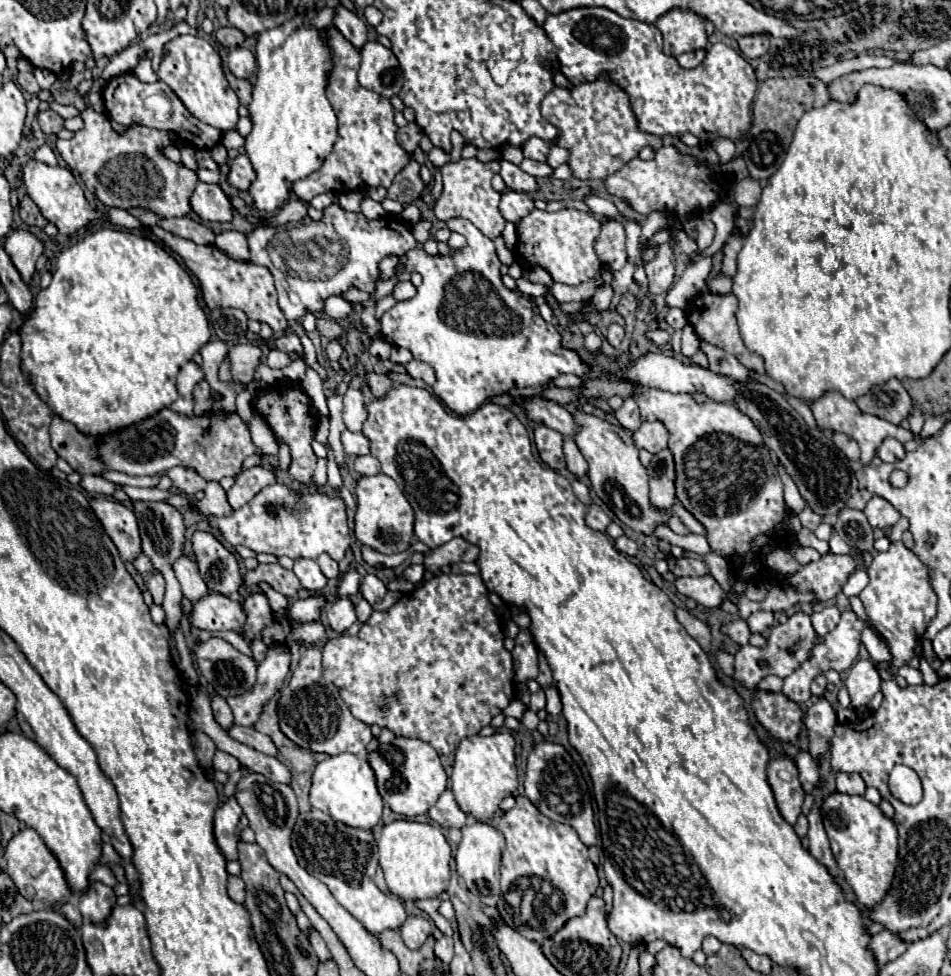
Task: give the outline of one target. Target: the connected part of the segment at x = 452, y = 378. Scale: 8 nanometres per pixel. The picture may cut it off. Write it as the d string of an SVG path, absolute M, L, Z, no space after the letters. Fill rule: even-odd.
M468 219L466 241L468 245L452 257L428 259L420 249L406 253L408 271L418 271L422 285L414 299L400 301L384 313L382 337L434 367L434 395L458 415L472 413L486 399L508 393L512 387L540 387L562 373L586 375L588 367L574 351L560 345L558 329L542 321L532 301L502 285L502 263L494 243Z

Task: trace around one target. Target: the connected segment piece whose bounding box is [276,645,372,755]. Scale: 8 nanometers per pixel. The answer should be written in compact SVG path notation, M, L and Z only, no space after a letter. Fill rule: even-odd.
M314 645L308 647L308 651L302 651L302 659L292 673L292 681L280 691L280 699L276 705L278 719L280 719L280 731L294 741L298 747L316 751L316 753L328 753L328 755L340 755L340 753L356 753L362 755L366 745L372 741L370 727L366 723L360 723L344 703L344 699L338 693L338 687L328 683L322 675L322 651Z

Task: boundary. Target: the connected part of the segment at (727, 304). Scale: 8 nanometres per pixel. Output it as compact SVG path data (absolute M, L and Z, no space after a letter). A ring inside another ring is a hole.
M700 293L696 295L688 305L686 305L686 319L688 323L694 327L696 335L700 341L704 343L710 343L714 347L720 347L724 349L726 353L734 355L746 369L750 371L756 371L758 375L766 375L766 369L764 369L764 359L756 353L752 353L750 349L746 349L742 337L740 337L740 331L738 331L738 323L736 323L736 311L738 311L738 299L734 297L734 293L724 293L724 295L718 295L718 293Z

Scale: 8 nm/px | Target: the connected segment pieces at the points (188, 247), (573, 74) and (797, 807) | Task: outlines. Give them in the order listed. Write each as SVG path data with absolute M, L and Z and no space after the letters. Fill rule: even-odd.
M152 227L152 231L156 237L160 237L168 247L172 247L180 255L186 267L198 277L200 287L202 287L202 297L208 309L234 307L234 309L242 309L248 315L248 319L268 323L274 333L288 329L286 317L276 301L276 289L274 289L272 275L266 267L260 267L248 261L236 261L228 257L224 251L220 251L216 245L196 245L188 239L168 235L168 231L160 231L160 227Z
M576 7L556 15L548 13L544 31L550 37L550 41L558 47L558 63L566 79L578 85L588 79L596 79L600 71L608 71L612 81L624 87L624 91L628 91L632 111L638 119L640 129L646 133L654 133L660 137L680 137L688 131L696 135L702 143L708 143L716 137L730 137L736 141L742 133L750 129L750 105L756 93L756 75L750 63L744 61L742 55L738 55L732 47L724 43L714 43L710 47L710 55L704 59L702 65L694 69L682 69L674 57L662 53L662 33L658 31L658 27L634 19L624 19L606 7Z
M778 757L778 759L770 761L770 765L768 765L768 783L774 791L774 799L778 803L778 809L782 813L782 817L790 825L794 825L798 815L802 813L802 801L806 797L806 793L802 789L802 783L798 779L796 763L788 757ZM780 769L788 769L790 773L794 773L794 777L790 781L780 779L780 775L778 775Z

